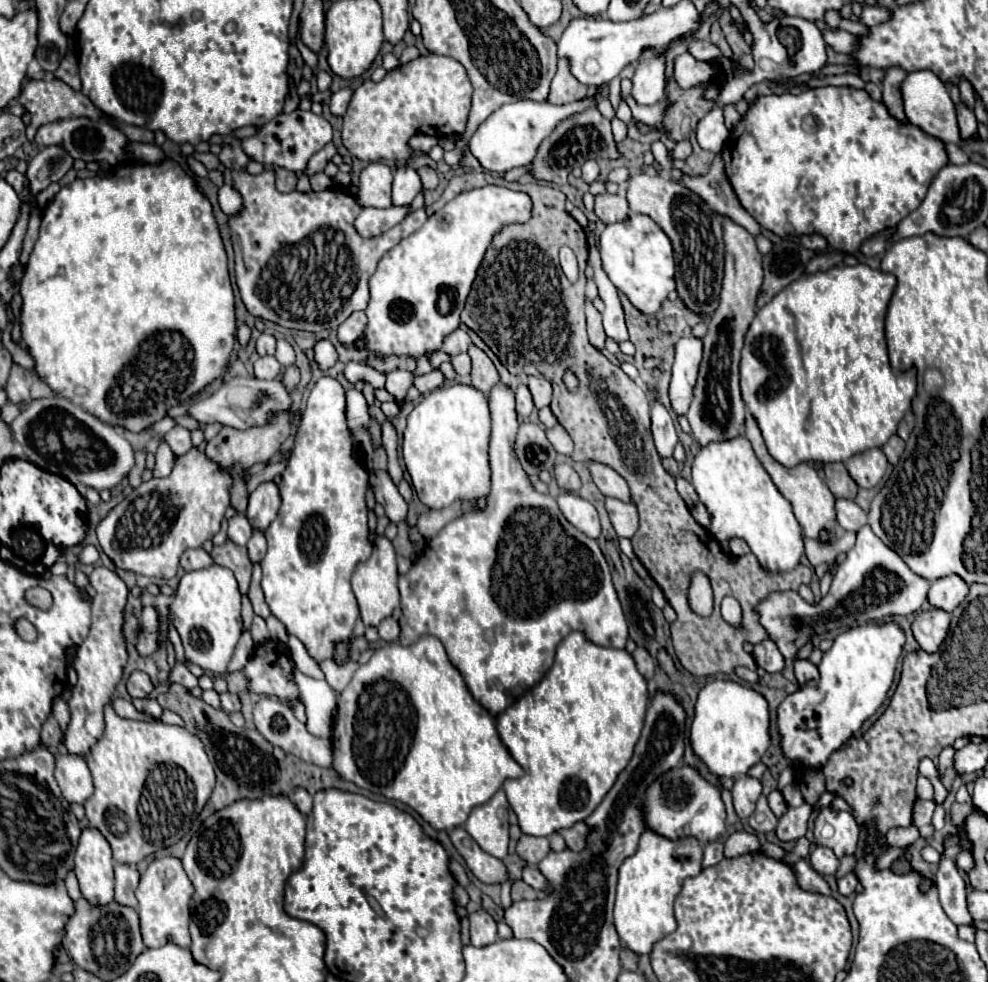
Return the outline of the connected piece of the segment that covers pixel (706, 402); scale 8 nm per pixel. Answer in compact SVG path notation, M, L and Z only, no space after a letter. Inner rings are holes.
M719 217L719 219L723 225L723 241L725 241L723 291L719 307L709 321L707 335L703 337L703 361L695 385L695 401L691 403L691 409L687 413L693 437L697 437L699 445L741 435L747 407L739 389L739 361L741 361L741 349L745 345L745 335L757 311L755 303L763 283L761 253L757 251L755 237L729 217Z

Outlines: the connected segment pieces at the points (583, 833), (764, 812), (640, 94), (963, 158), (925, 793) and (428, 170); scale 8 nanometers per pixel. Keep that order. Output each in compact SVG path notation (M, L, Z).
M579 821L575 823L573 827L569 829L561 829L557 831L563 839L565 839L565 847L571 849L571 851L583 851L587 847L587 837L591 833L591 827L585 823L585 821Z
M761 795L761 797L757 799L757 807L755 807L755 811L751 813L751 817L749 817L749 825L751 825L755 831L763 831L763 833L769 833L769 831L773 831L773 829L777 827L777 817L775 817L773 811L769 809L765 795Z
M659 49L641 55L633 77L633 99L637 105L653 105L665 95L665 61Z
M947 145L947 155L949 155L949 161L955 163L955 165L969 161L969 155L959 145Z
M921 774L917 777L917 795L921 799L933 799L933 785L927 777L923 777Z
M419 167L417 173L419 173L419 177L421 177L421 183L423 183L423 189L425 189L425 191L437 187L439 177L437 177L437 171L435 171L433 167Z

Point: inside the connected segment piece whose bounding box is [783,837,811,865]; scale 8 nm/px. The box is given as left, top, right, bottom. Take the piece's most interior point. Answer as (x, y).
(801, 850)

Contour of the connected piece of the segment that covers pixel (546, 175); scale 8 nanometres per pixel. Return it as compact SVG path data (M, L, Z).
M589 107L583 113L577 113L565 121L561 121L555 131L543 141L539 155L533 163L533 175L537 179L545 179L549 183L567 183L567 175L573 167L583 165L587 159L617 159L617 143L611 133L611 123L607 117L599 113L597 107Z

